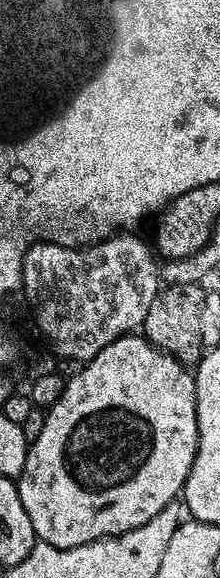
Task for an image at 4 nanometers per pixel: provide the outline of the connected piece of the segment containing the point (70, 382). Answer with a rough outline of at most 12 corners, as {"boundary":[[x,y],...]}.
{"boundary":[[121,336],[17,477],[40,541],[119,536],[199,449],[188,365]]}

